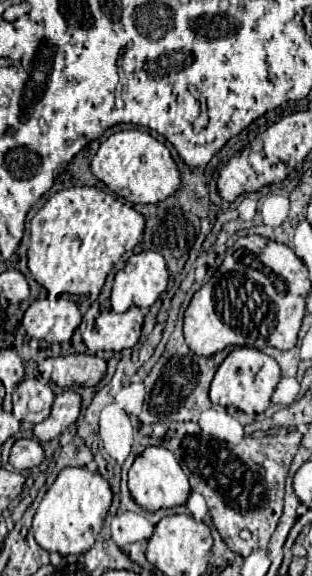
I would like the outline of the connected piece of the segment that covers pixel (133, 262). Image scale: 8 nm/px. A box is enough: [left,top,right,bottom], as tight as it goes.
[111,252,169,312]

